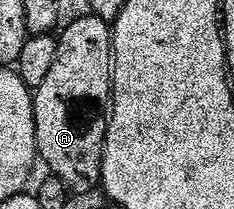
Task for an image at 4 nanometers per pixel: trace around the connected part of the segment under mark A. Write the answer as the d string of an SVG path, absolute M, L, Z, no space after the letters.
M96 16L86 17L75 21L62 29L63 36L58 37L59 53L57 62L53 62L53 70L49 70L49 78L39 88L34 89L32 100L34 102L34 128L37 156L40 161L48 164L50 175L56 176L62 184L66 184L72 193L93 192L100 187L103 178L103 147L107 137L107 122L111 110L111 85L113 83L113 28L110 23L96 23Z

